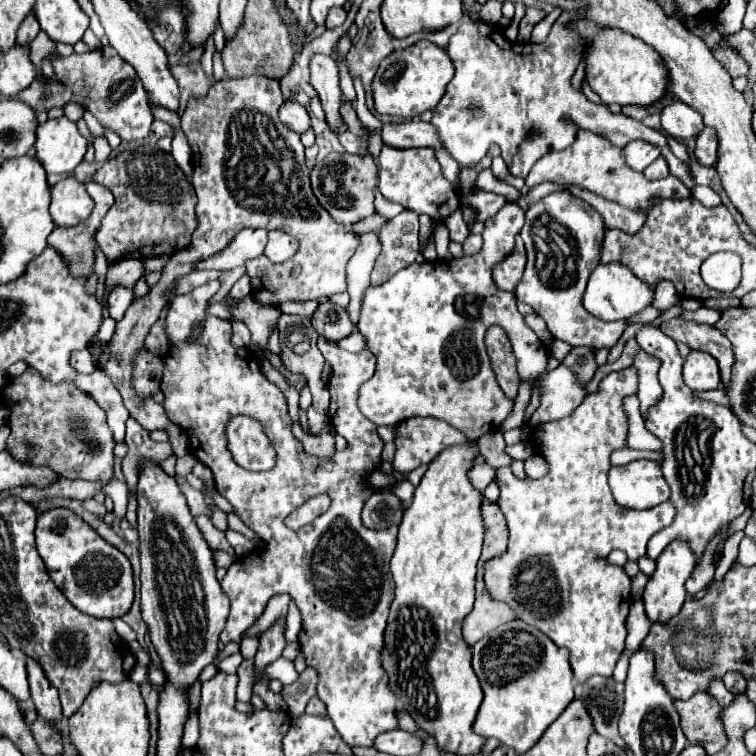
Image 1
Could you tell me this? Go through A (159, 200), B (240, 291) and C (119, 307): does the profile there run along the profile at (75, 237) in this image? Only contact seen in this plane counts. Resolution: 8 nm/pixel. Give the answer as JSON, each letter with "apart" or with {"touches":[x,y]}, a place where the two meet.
{"A":{"touches":[108,209]},"B":"apart","C":"apart"}

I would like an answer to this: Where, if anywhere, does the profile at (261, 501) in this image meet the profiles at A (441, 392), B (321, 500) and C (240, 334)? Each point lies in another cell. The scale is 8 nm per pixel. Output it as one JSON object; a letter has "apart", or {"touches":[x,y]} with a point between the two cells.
{"A":{"touches":[361,386]},"B":{"touches":[303,504]},"C":{"touches":[231,339]}}

